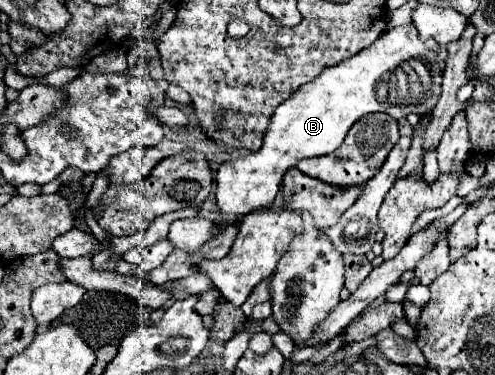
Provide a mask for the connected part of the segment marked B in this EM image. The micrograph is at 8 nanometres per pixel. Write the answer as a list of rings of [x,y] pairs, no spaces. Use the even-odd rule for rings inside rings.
[[[414,25],[394,27],[382,33],[370,47],[336,63],[334,67],[326,67],[316,79],[294,91],[290,99],[274,111],[262,149],[244,159],[220,165],[216,175],[216,201],[224,213],[224,221],[218,225],[216,233],[228,223],[236,223],[236,217],[240,215],[270,207],[282,183],[282,175],[300,159],[336,151],[348,129],[360,117],[378,111],[388,113],[394,119],[402,119],[408,113],[426,113],[420,99],[412,99],[410,87],[418,75],[408,61],[420,57],[420,53],[434,53],[436,47],[436,41],[422,41]]]

